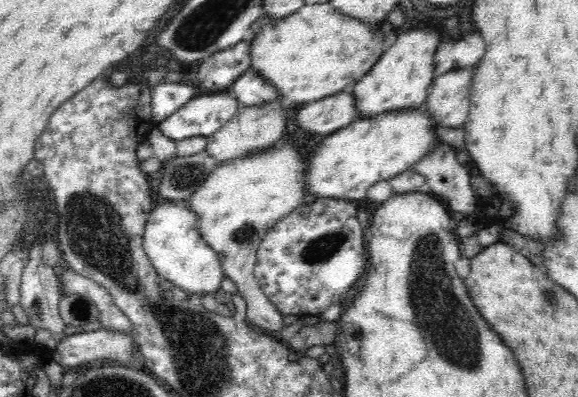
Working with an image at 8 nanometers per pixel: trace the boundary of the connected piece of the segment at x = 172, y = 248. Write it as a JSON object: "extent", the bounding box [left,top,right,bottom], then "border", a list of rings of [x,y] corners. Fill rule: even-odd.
{"extent":[143,201,224,297],"border":[[[167,201],[153,209],[146,223],[143,248],[161,281],[171,282],[175,289],[202,297],[203,294],[214,295],[220,288],[224,274],[219,255],[200,236],[195,213],[183,201]]]}

